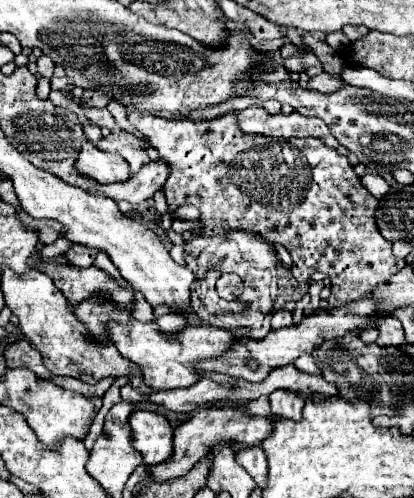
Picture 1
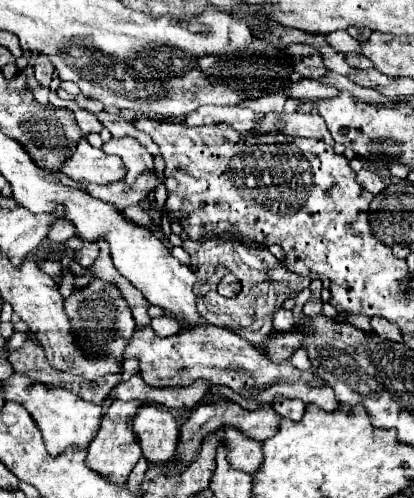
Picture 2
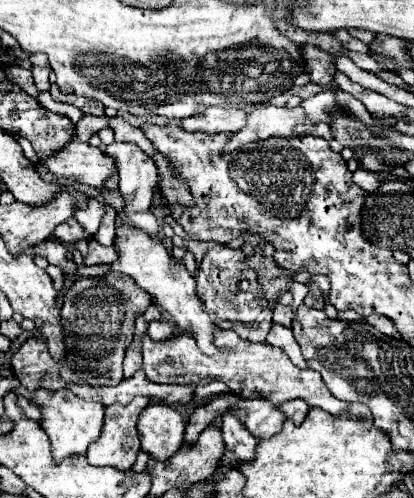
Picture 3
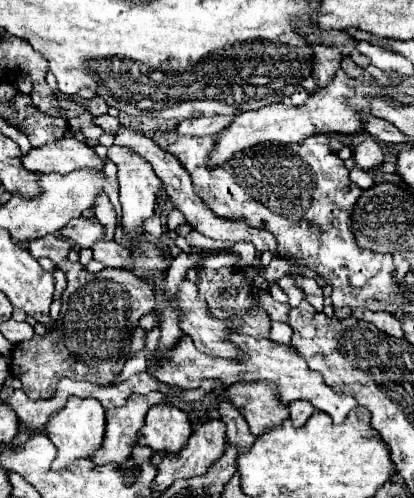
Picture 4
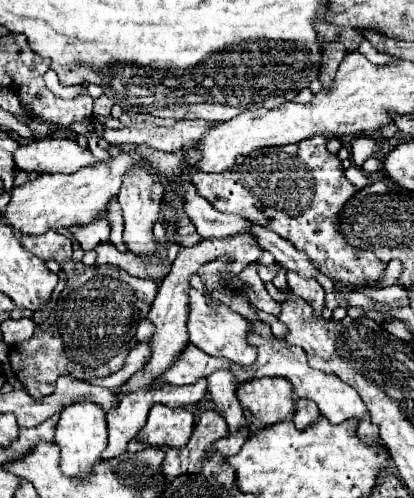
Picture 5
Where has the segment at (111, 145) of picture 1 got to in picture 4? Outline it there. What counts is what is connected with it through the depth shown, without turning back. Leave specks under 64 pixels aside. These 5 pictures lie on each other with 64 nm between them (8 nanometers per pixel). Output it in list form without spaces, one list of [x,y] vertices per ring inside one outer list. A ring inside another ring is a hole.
[[[110,146],[108,148],[108,158],[118,166],[118,180],[120,180],[120,204],[122,204],[122,228],[126,230],[128,238],[132,242],[138,242],[144,236],[144,230],[140,226],[142,220],[150,218],[154,214],[156,206],[156,194],[162,188],[160,178],[154,174],[150,162],[146,162],[140,154],[136,154],[130,148],[124,146]]]

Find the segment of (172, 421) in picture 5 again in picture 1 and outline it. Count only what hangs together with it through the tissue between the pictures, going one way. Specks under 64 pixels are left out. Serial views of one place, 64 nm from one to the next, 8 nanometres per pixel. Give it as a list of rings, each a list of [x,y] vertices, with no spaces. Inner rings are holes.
[[[134,410],[128,424],[132,428],[132,446],[142,454],[146,464],[160,464],[172,456],[174,428],[162,414]]]

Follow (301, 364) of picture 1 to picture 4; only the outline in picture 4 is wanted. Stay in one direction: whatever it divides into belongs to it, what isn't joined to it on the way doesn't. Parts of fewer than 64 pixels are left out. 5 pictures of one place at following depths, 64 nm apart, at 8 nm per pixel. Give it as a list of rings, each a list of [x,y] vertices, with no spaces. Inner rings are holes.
[[[272,322],[272,330],[270,330],[270,340],[272,340],[272,342],[284,344],[284,346],[292,346],[290,338],[292,338],[292,328],[290,328],[288,324]]]

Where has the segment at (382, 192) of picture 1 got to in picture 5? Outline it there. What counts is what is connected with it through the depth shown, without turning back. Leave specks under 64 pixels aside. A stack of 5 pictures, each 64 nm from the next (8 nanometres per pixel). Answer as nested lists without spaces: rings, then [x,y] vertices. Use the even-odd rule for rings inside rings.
[[[350,166],[348,170],[346,170],[346,178],[360,190],[360,188],[366,188],[370,182],[368,182],[368,178],[366,178],[366,174],[358,168],[358,166]]]

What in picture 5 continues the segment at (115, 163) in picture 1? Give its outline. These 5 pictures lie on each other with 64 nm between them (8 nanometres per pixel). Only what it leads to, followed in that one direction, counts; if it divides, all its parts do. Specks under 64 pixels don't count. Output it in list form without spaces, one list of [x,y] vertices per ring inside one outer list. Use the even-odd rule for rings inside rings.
[[[46,138],[30,140],[30,144],[20,146],[14,154],[16,166],[24,172],[62,172],[72,174],[82,166],[98,164],[88,148],[80,148],[76,140],[70,138]]]

